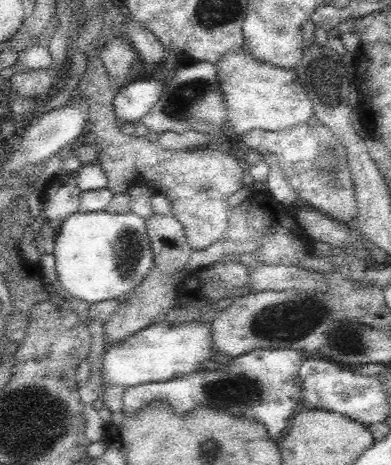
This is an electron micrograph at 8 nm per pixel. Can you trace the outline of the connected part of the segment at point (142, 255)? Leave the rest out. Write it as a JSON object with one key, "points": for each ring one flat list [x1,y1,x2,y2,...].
{"points":[[94,211,92,213,77,212,70,214,62,221,62,229,54,243,54,258,58,280,62,288,72,297,84,299,88,303,118,299,120,295,130,295,136,287,150,277,151,269,155,266,154,255,148,240,147,219,134,213,107,213]]}

